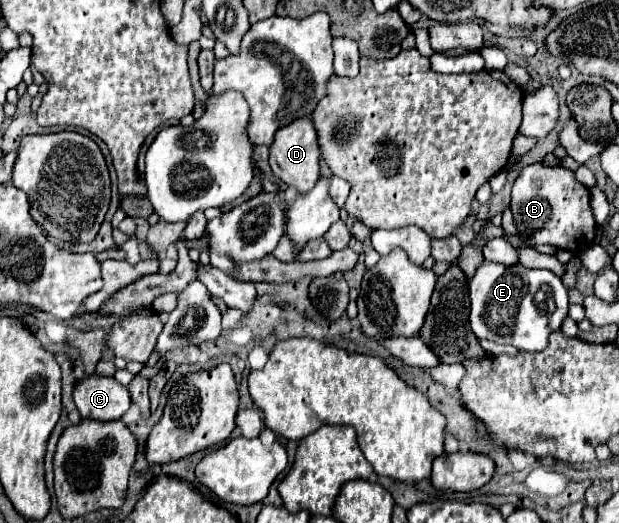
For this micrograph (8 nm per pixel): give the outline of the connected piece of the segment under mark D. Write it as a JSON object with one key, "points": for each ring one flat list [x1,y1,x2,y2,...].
{"points":[[297,118,289,126,277,130,275,142,269,148,269,166,283,184,295,188,299,194,309,192,319,178,319,160,321,152,317,144,317,130,311,118]]}

